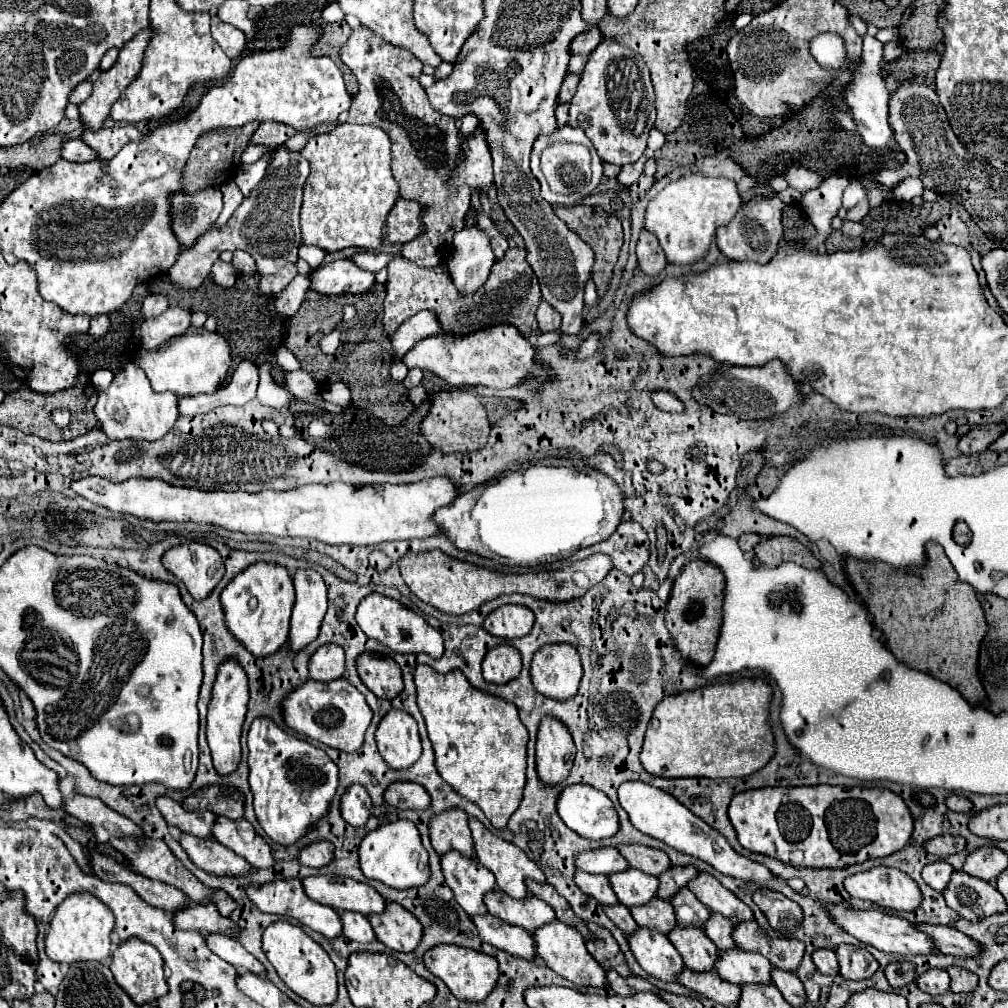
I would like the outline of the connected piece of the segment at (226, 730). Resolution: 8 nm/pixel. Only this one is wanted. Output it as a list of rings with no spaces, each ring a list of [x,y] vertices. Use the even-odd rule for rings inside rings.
[[[227,658],[219,670],[211,692],[211,702],[207,710],[207,742],[213,756],[213,766],[219,774],[231,774],[237,770],[237,764],[241,760],[241,728],[245,722],[249,702],[249,686],[247,686],[247,674],[241,668],[241,664],[235,658]]]

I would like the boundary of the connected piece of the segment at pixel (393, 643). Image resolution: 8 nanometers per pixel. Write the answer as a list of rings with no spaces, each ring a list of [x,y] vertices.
[[[369,594],[367,598],[361,600],[361,604],[357,608],[357,614],[355,614],[355,620],[369,638],[375,638],[377,642],[389,646],[395,652],[401,652],[401,654],[425,652],[425,654],[431,654],[433,658],[443,656],[441,634],[433,626],[429,626],[423,620],[423,616],[419,616],[411,608],[403,606],[395,598],[389,598],[389,596],[383,596],[383,594]]]

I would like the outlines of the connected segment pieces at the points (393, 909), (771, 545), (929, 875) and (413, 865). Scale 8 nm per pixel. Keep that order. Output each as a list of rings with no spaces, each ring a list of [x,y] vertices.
[[[387,902],[381,914],[369,914],[367,920],[371,922],[377,940],[397,952],[413,952],[423,936],[419,920],[397,902]]]
[[[773,536],[769,540],[759,542],[755,546],[755,556],[767,568],[777,568],[783,562],[795,562],[801,564],[803,568],[813,568],[813,570],[821,568],[821,562],[811,554],[807,546],[787,536]]]
[[[937,860],[937,862],[927,864],[927,866],[923,868],[921,876],[923,876],[923,880],[925,880],[933,890],[943,892],[945,886],[947,886],[947,882],[949,882],[949,878],[951,878],[951,872],[953,872],[953,866],[949,866],[949,864],[943,862],[943,860]]]
[[[393,820],[381,824],[363,836],[359,844],[359,868],[367,878],[379,880],[391,888],[403,890],[413,886],[423,886],[429,880],[427,872],[427,850],[421,844],[419,830],[409,820]]]

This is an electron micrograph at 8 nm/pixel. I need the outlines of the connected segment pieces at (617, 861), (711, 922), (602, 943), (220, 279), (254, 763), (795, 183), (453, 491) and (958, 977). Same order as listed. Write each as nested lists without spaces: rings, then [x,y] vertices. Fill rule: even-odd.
[[[597,848],[585,850],[577,856],[577,868],[591,874],[613,874],[627,868],[627,860],[619,854],[617,848]]]
[[[713,914],[709,916],[709,920],[703,926],[705,934],[711,938],[711,942],[719,948],[719,950],[729,950],[735,946],[735,940],[731,938],[733,932],[733,924],[729,918],[721,916],[721,914]]]
[[[587,924],[591,934],[595,936],[593,940],[587,940],[587,950],[589,954],[605,968],[605,970],[617,970],[621,976],[629,976],[627,962],[615,942],[615,938],[609,934],[609,930],[597,926],[597,924]]]
[[[217,260],[213,264],[213,280],[223,288],[233,286],[235,284],[235,268],[223,260]]]
[[[257,718],[251,724],[249,730],[249,786],[253,792],[253,808],[255,808],[255,816],[261,824],[261,828],[265,830],[265,834],[273,840],[279,842],[283,846],[297,842],[307,828],[317,822],[319,818],[323,818],[327,814],[329,802],[335,796],[337,790],[337,764],[319,748],[313,748],[309,742],[299,740],[289,736],[285,730],[281,730],[275,722],[271,722],[269,718]]]
[[[787,166],[787,168],[783,170],[783,178],[787,180],[787,184],[789,184],[791,188],[799,190],[801,194],[805,194],[807,190],[817,188],[817,186],[823,182],[823,178],[819,178],[815,172],[807,170],[807,168],[803,168],[803,166]]]
[[[99,476],[81,478],[71,490],[83,498],[109,508],[111,512],[133,514],[153,522],[209,522],[243,534],[273,536],[309,536],[327,544],[369,546],[391,540],[429,538],[439,534],[433,514],[449,506],[457,498],[457,486],[451,478],[437,476],[401,486],[353,486],[345,482],[307,484],[295,490],[275,492],[207,492],[199,488],[171,486],[157,478],[131,478],[125,482],[109,482]]]
[[[949,966],[947,968],[951,976],[951,990],[953,992],[973,992],[977,988],[977,974],[959,968],[959,966]]]

